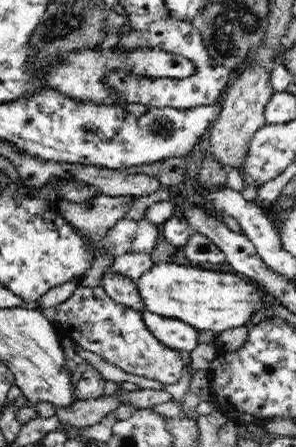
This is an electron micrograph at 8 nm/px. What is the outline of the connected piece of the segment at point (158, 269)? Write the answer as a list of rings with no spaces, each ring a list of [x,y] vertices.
[[[172,262],[153,264],[136,284],[147,311],[177,318],[198,330],[207,329],[217,335],[243,326],[255,311],[269,307],[259,293],[257,283],[247,283],[243,277],[231,275],[228,269],[215,271],[208,266],[193,267]]]

